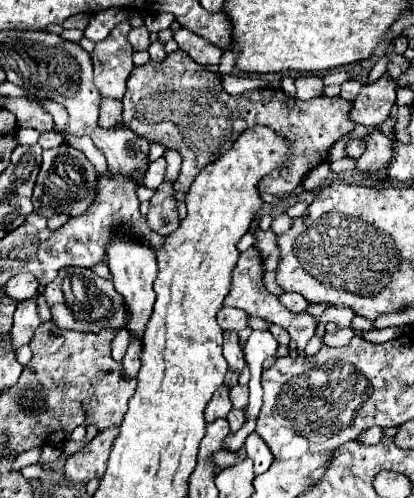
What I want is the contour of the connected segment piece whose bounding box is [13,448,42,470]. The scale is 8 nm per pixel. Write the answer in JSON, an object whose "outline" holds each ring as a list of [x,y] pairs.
{"outline":[[[34,448],[19,454],[13,463],[13,470],[20,470],[25,466],[35,464],[41,453],[41,448]]]}

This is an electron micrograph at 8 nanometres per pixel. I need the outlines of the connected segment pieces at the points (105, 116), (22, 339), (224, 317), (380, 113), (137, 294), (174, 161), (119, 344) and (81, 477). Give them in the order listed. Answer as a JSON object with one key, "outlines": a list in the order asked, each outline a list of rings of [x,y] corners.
{"outlines":[[[[103,98],[99,126],[111,128],[113,124],[119,124],[121,118],[123,118],[123,100],[117,102],[117,98]]],[[[37,294],[29,300],[25,300],[17,310],[15,310],[15,318],[13,318],[13,328],[9,332],[11,336],[11,346],[13,346],[13,352],[17,352],[17,348],[25,346],[31,342],[33,338],[33,332],[37,330],[37,326],[41,324],[39,316],[37,316]]],[[[221,308],[219,314],[217,314],[217,320],[219,324],[223,326],[223,330],[243,330],[243,328],[249,328],[249,316],[243,312],[243,310],[237,310],[237,308]]],[[[385,72],[375,84],[365,84],[353,102],[351,120],[365,126],[379,126],[387,120],[397,96],[397,84]]],[[[115,236],[113,242],[109,242],[107,246],[107,266],[113,274],[113,286],[123,296],[123,302],[125,302],[125,310],[127,310],[125,328],[139,340],[151,318],[153,302],[155,302],[155,290],[153,290],[153,280],[157,278],[155,254],[147,246]]],[[[166,149],[164,152],[164,158],[167,162],[167,169],[165,175],[165,182],[175,181],[179,175],[182,159],[180,154],[172,149]]],[[[121,330],[119,334],[117,334],[117,338],[113,338],[113,342],[111,342],[111,350],[113,350],[113,360],[117,360],[117,362],[121,362],[123,360],[123,356],[125,356],[125,352],[127,352],[127,348],[129,348],[129,332],[127,330]]],[[[115,426],[99,430],[97,436],[89,440],[79,452],[67,456],[65,476],[73,482],[89,482],[91,478],[101,478],[107,470],[109,452],[117,434],[119,428]]]]}

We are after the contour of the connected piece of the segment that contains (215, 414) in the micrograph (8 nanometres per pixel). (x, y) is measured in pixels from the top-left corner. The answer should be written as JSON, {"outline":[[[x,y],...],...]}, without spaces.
{"outline":[[[221,386],[221,388],[213,394],[211,402],[209,402],[207,408],[205,408],[205,420],[207,420],[207,422],[215,422],[217,418],[225,418],[225,416],[229,414],[229,410],[231,410],[229,390],[227,390],[225,386]]]}

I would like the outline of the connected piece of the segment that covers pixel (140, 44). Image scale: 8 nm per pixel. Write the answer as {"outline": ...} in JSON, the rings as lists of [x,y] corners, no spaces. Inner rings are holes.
{"outline":[[[145,26],[135,28],[129,32],[129,42],[133,46],[133,50],[147,50],[149,48],[149,30]]]}

